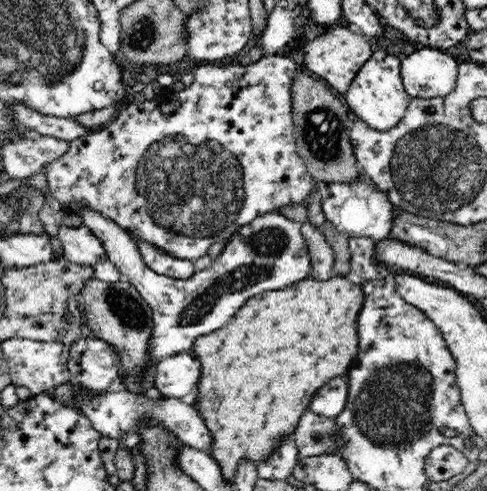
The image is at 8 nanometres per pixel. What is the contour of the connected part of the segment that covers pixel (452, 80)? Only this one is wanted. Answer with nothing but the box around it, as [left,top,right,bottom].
[400,47,459,99]

